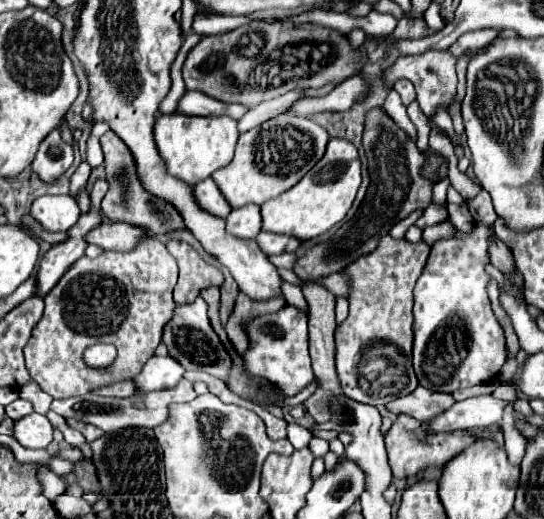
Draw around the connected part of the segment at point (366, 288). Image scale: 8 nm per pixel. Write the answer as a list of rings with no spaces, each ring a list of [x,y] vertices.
[[[385,235],[375,251],[369,255],[361,255],[361,259],[355,259],[349,267],[345,267],[347,283],[349,283],[349,317],[345,323],[337,325],[335,329],[335,365],[339,383],[345,395],[359,403],[371,403],[375,407],[383,407],[391,403],[397,397],[409,395],[417,387],[417,377],[411,367],[411,345],[413,345],[413,287],[419,279],[431,247],[425,241],[409,243],[403,237],[395,239],[391,235]]]

